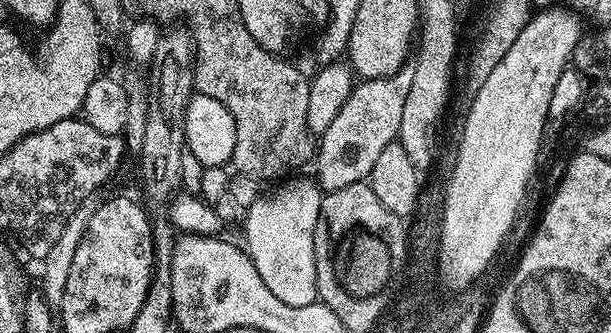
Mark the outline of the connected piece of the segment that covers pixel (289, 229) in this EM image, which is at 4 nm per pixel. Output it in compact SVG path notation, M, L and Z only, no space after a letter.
M298 178L287 179L278 186L283 188L260 195L250 208L245 209L244 248L268 290L288 306L302 307L318 300L314 231L324 193L313 179L294 179Z

